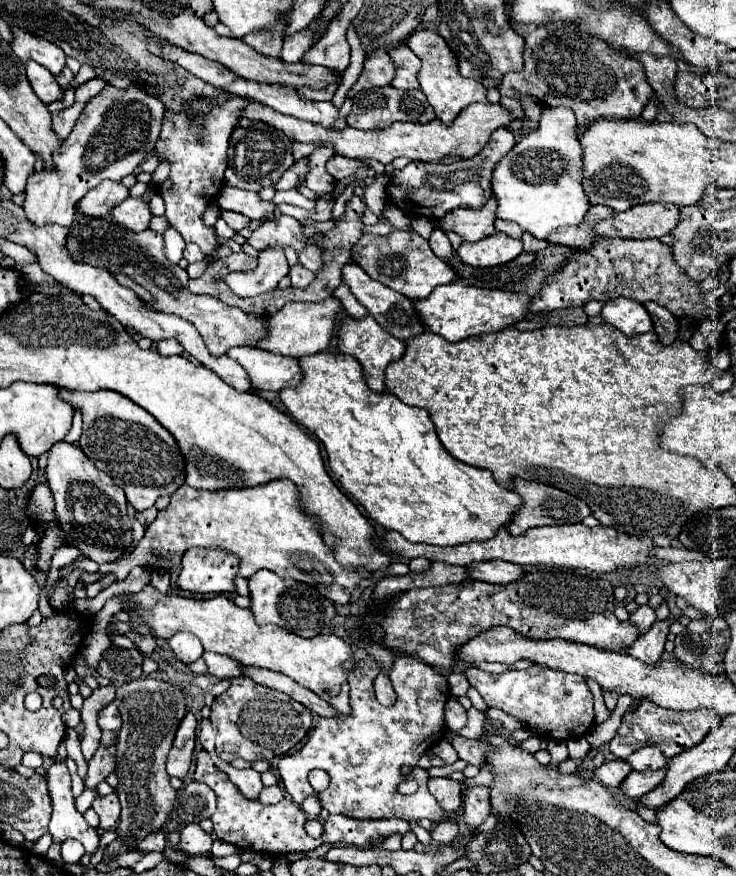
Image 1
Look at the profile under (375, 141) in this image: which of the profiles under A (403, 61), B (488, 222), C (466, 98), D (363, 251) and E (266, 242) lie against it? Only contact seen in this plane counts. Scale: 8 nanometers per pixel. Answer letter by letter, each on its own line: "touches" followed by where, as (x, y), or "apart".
A: apart
B: apart
C: touches (459, 113)
D: apart
E: apart

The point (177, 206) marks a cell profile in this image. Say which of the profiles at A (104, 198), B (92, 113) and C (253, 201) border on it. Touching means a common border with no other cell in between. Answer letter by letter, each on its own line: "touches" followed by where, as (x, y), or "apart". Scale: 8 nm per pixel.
A: apart
B: touches (159, 132)
C: touches (219, 193)

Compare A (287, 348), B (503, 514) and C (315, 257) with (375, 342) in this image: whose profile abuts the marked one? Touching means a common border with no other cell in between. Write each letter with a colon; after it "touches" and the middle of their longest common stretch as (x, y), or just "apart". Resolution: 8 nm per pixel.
A: touches (338, 323)
B: touches (363, 372)
C: apart

